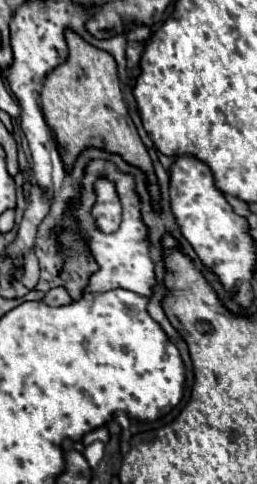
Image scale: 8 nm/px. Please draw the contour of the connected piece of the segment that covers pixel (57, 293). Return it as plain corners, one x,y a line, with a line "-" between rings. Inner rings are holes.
54,287
44,295
44,303
52,305
52,307
66,305
66,303
70,303
70,295
68,295
68,291
64,287

